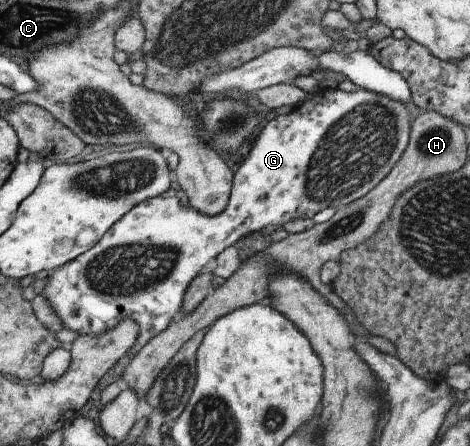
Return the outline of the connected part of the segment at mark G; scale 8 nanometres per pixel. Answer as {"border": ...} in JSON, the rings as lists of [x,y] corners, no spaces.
{"border":[[[322,87],[319,92],[312,94],[313,96],[306,98],[300,105],[292,108],[287,114],[276,114],[269,120],[266,125],[257,134],[254,144],[246,158],[240,163],[236,172],[233,173],[231,188],[227,206],[215,216],[207,216],[198,213],[195,209],[185,205],[184,202],[178,201],[174,196],[160,197],[156,196],[149,200],[137,203],[128,213],[125,213],[118,221],[115,221],[110,229],[104,232],[104,235],[95,242],[95,244],[87,249],[84,253],[78,254],[72,261],[53,269],[48,273],[46,278],[50,278],[48,284],[41,294],[49,301],[51,308],[55,314],[61,319],[63,327],[78,331],[78,336],[82,334],[101,334],[116,325],[122,318],[131,317],[139,325],[138,337],[133,345],[131,352],[133,355],[147,342],[151,337],[160,333],[168,327],[172,319],[176,319],[180,313],[182,298],[187,285],[194,279],[198,271],[212,259],[216,257],[223,249],[232,246],[239,238],[244,237],[247,233],[256,232],[262,227],[282,227],[285,223],[295,219],[313,218],[315,213],[327,207],[341,208],[343,205],[349,204],[351,201],[366,195],[378,182],[392,169],[392,166],[398,161],[400,155],[404,151],[405,145],[409,138],[408,113],[404,109],[404,104],[392,101],[384,96],[379,96],[374,92],[367,92],[363,89],[356,89],[354,92],[346,92],[337,87]]]}

